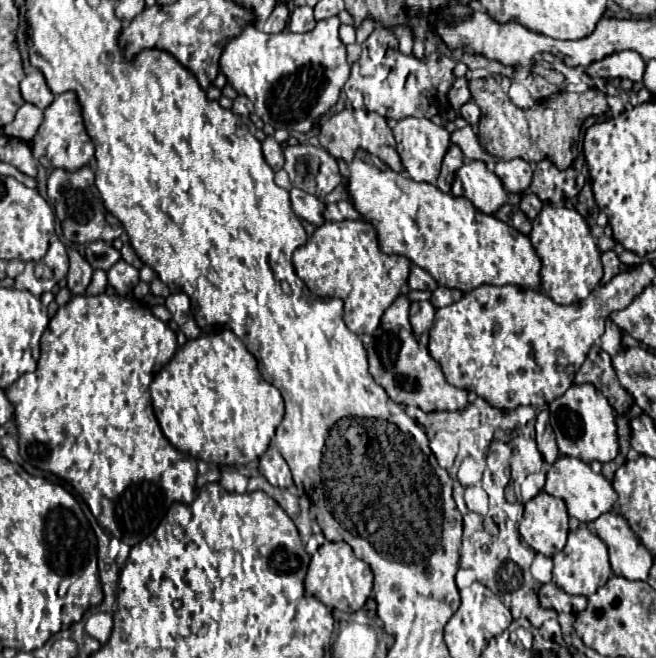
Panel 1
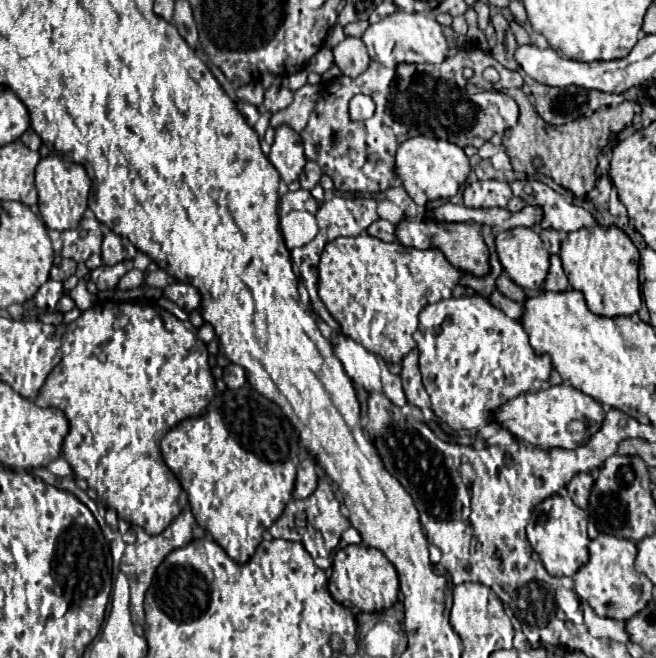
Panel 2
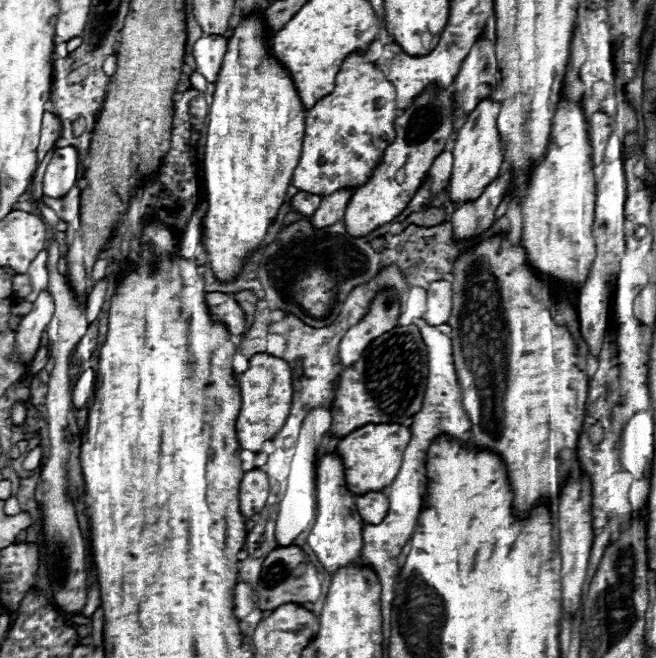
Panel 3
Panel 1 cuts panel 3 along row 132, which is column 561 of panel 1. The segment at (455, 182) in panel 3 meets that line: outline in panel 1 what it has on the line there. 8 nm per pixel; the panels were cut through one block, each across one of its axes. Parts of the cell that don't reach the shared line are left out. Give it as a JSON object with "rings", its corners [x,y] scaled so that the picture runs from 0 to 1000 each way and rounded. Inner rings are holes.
{"rings":[[[854,693],[835,711],[829,748],[835,748],[838,754],[848,754],[848,757],[857,757],[863,763],[866,781],[881,787],[881,790],[887,790],[887,793],[909,790],[915,781],[933,775],[939,760],[942,760],[933,736],[924,733],[924,726],[918,720],[902,717],[902,711],[893,702],[887,702],[881,696],[869,696],[869,693]]]}

